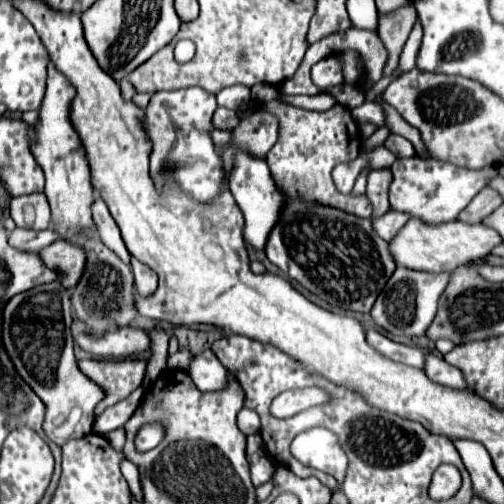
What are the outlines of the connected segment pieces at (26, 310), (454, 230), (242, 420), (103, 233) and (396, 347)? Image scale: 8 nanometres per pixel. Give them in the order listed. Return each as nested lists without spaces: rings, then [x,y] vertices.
[[[33,287],[31,291],[11,297],[7,303],[19,303],[21,307],[3,309],[3,347],[21,375],[21,379],[39,395],[47,405],[47,415],[43,429],[47,437],[63,445],[67,439],[79,439],[91,433],[91,423],[95,417],[95,407],[107,397],[107,393],[87,375],[81,373],[73,355],[71,337],[71,295],[65,287]]]
[[[413,217],[391,241],[391,253],[393,253],[395,263],[403,267],[417,269],[417,271],[429,271],[429,273],[441,273],[441,271],[453,271],[455,267],[461,267],[473,259],[487,257],[491,249],[501,243],[503,243],[501,235],[483,223],[451,221],[451,223],[431,225],[431,223],[423,223],[421,219]]]
[[[245,407],[245,409],[241,409],[239,415],[237,415],[237,425],[239,425],[239,429],[241,429],[245,435],[251,435],[251,433],[257,433],[257,431],[259,431],[261,419],[259,419],[257,413],[253,413],[253,411],[249,411],[249,409]]]
[[[95,199],[91,211],[93,211],[93,221],[95,221],[95,225],[97,225],[97,231],[99,231],[101,241],[103,241],[113,253],[117,253],[117,255],[121,257],[121,261],[129,263],[129,251],[127,251],[127,247],[125,247],[125,243],[123,243],[123,239],[121,239],[121,231],[119,231],[119,227],[117,227],[117,223],[113,221],[111,213],[107,211],[107,205],[103,203],[103,199]]]
[[[373,329],[367,331],[367,341],[373,349],[377,349],[381,355],[385,355],[393,361],[399,361],[399,363],[405,363],[405,365],[411,365],[411,367],[417,367],[417,369],[425,367],[425,353],[415,345],[395,343],[395,341],[387,339],[385,335],[373,331]]]

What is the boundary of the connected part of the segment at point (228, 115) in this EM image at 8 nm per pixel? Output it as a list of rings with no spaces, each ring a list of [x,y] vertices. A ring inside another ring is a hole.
[[[217,107],[212,121],[216,129],[232,130],[233,127],[239,125],[239,115],[235,111],[225,109],[225,107]]]

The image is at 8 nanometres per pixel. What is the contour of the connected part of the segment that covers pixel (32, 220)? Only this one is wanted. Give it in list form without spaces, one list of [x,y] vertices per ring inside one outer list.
[[[31,193],[11,199],[11,217],[17,227],[25,229],[47,229],[51,221],[49,203],[45,193]]]

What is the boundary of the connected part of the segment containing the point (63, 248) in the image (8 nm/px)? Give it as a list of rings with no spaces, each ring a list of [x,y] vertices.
[[[57,239],[49,247],[41,249],[39,255],[43,263],[47,263],[47,267],[59,271],[59,281],[67,289],[75,287],[75,283],[79,283],[79,279],[83,277],[83,267],[87,263],[87,253],[83,251],[83,247],[67,243],[67,239]]]

